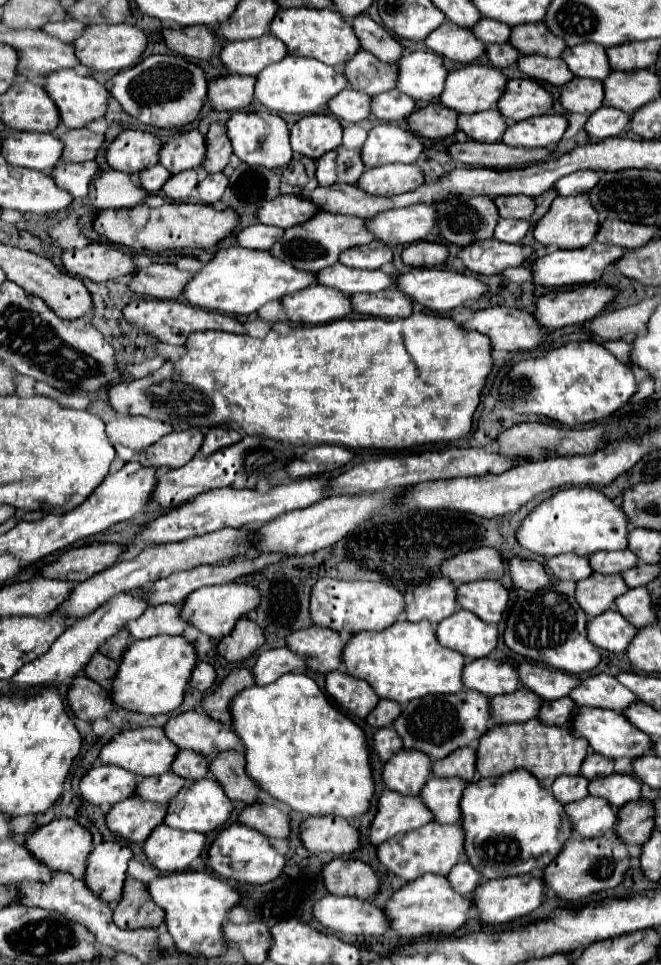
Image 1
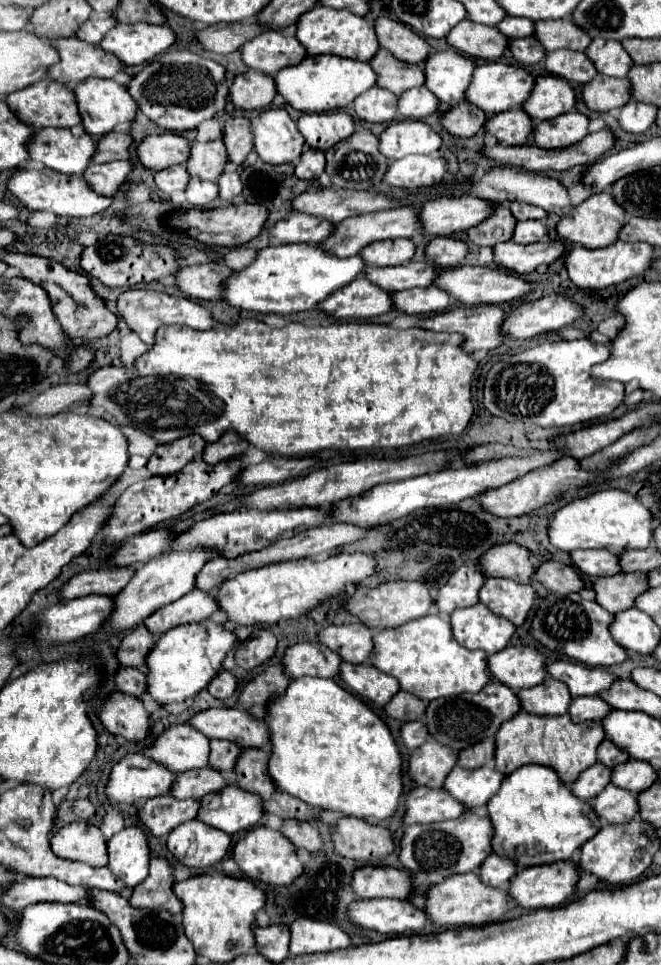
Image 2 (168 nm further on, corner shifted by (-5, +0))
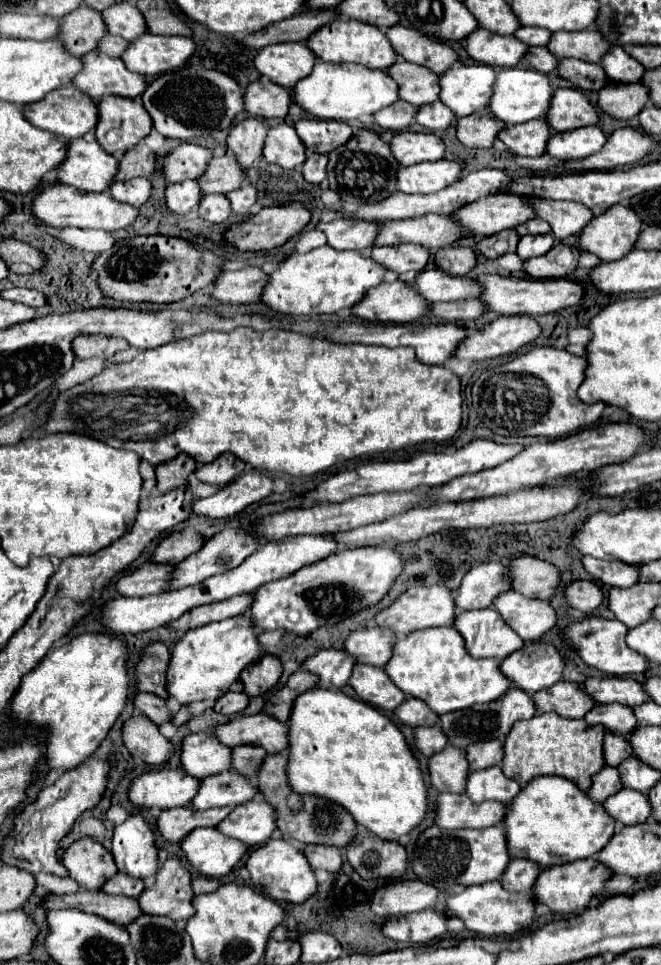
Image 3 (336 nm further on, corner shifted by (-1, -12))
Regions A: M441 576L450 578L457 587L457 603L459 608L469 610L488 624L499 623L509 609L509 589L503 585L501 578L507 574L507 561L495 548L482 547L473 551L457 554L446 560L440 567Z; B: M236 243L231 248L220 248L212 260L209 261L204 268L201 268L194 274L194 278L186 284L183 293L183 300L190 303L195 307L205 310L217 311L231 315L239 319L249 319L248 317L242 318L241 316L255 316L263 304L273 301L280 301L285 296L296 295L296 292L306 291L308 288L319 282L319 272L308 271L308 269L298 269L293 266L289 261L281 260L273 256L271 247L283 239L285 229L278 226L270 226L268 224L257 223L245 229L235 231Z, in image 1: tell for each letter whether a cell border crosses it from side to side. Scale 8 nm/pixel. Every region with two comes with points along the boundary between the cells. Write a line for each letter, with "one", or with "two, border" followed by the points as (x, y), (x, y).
A: two, border (500, 581), (483, 578), (465, 581), (458, 585)
B: two, border (235, 244), (243, 247), (269, 250)

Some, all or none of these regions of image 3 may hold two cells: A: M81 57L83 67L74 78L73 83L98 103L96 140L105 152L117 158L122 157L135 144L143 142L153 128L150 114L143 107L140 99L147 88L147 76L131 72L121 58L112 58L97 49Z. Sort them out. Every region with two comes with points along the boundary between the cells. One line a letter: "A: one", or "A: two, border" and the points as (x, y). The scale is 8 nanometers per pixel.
A: two, border (139, 98), (110, 94), (97, 101)

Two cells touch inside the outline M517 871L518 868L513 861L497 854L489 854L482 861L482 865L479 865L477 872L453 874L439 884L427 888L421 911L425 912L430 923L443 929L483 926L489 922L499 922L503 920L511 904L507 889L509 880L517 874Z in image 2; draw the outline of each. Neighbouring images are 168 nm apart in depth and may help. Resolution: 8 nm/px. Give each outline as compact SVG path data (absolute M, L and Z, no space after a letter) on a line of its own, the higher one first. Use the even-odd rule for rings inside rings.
M489 854L479 865L477 874L483 884L507 891L509 880L517 874L518 868L513 861L507 858Z
M468 872L453 874L427 888L421 911L425 912L428 921L434 926L450 929L499 922L503 920L510 904L507 891L483 884L477 872Z

